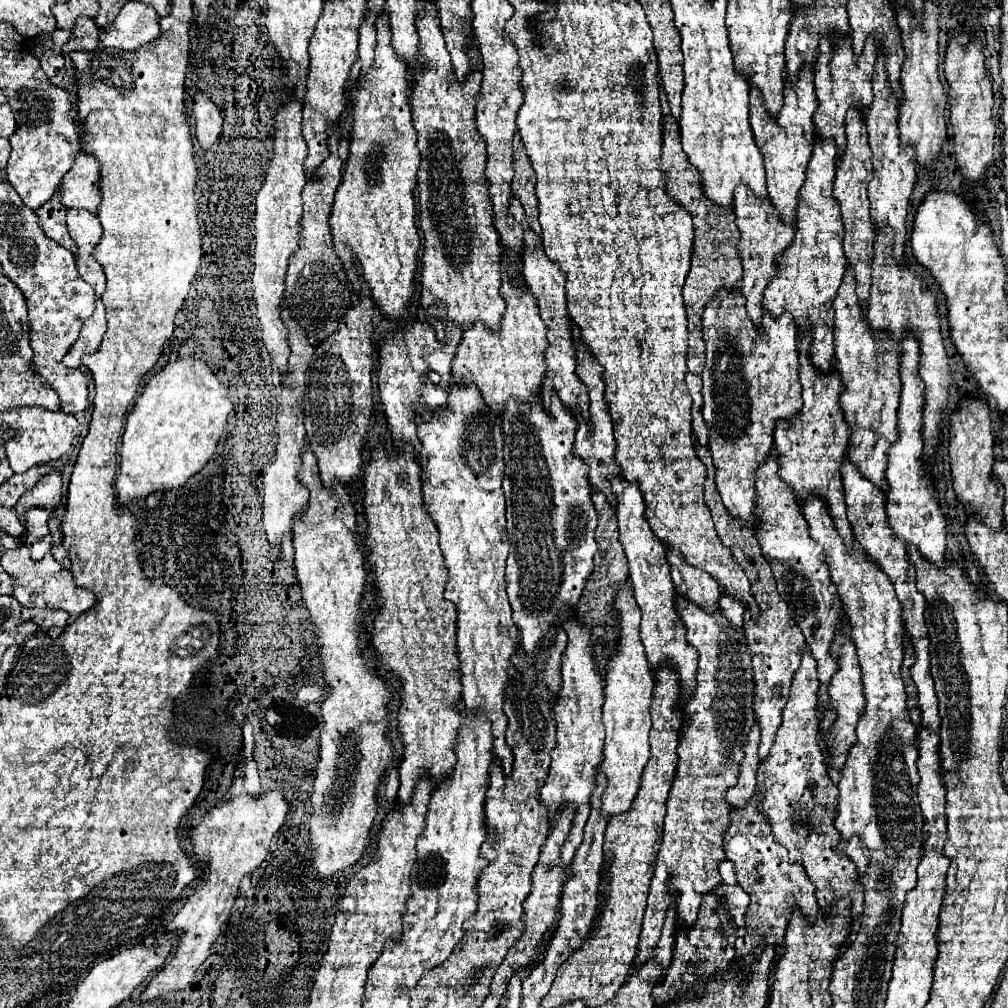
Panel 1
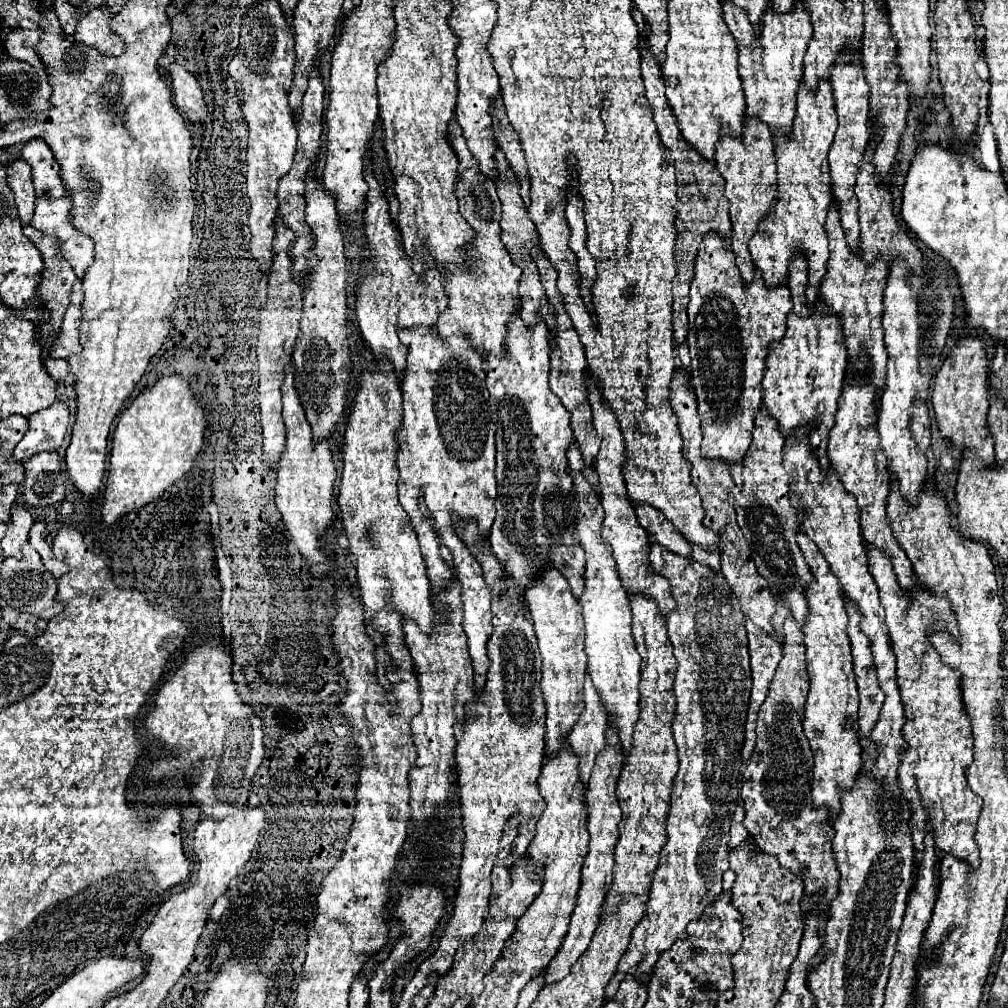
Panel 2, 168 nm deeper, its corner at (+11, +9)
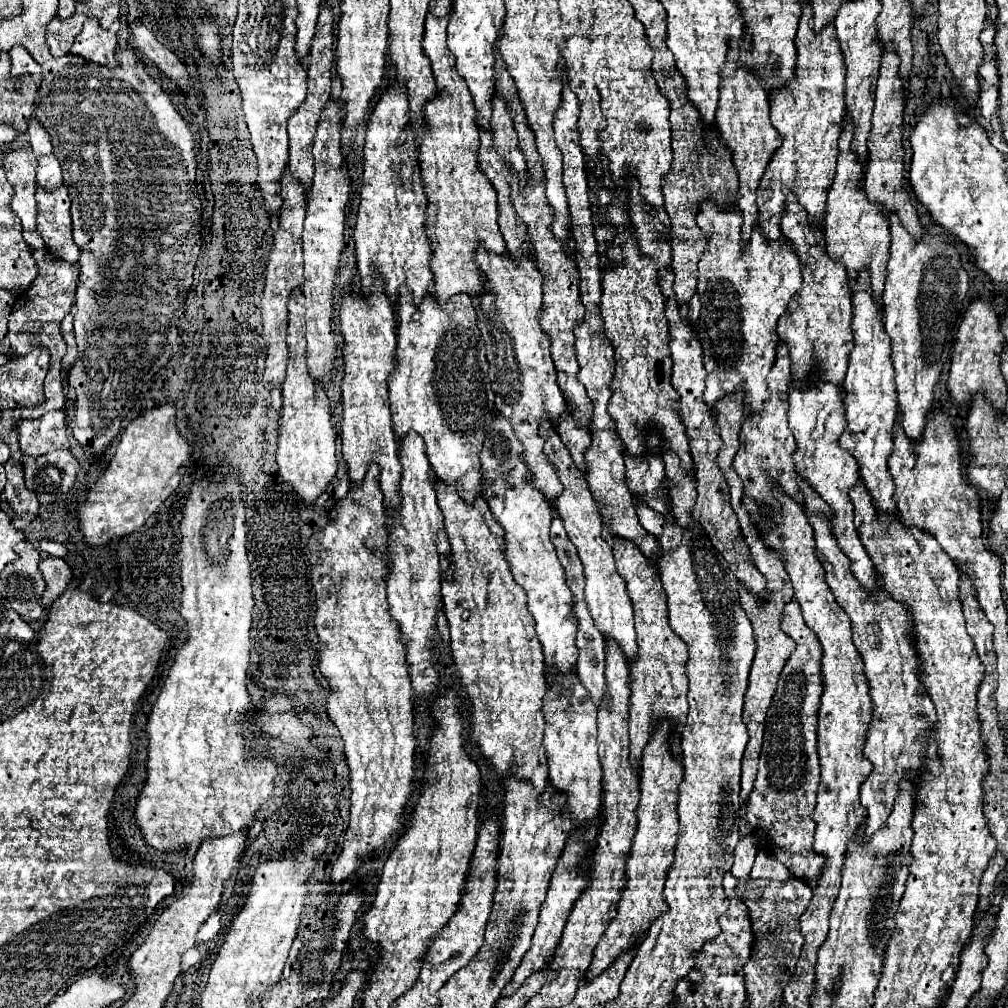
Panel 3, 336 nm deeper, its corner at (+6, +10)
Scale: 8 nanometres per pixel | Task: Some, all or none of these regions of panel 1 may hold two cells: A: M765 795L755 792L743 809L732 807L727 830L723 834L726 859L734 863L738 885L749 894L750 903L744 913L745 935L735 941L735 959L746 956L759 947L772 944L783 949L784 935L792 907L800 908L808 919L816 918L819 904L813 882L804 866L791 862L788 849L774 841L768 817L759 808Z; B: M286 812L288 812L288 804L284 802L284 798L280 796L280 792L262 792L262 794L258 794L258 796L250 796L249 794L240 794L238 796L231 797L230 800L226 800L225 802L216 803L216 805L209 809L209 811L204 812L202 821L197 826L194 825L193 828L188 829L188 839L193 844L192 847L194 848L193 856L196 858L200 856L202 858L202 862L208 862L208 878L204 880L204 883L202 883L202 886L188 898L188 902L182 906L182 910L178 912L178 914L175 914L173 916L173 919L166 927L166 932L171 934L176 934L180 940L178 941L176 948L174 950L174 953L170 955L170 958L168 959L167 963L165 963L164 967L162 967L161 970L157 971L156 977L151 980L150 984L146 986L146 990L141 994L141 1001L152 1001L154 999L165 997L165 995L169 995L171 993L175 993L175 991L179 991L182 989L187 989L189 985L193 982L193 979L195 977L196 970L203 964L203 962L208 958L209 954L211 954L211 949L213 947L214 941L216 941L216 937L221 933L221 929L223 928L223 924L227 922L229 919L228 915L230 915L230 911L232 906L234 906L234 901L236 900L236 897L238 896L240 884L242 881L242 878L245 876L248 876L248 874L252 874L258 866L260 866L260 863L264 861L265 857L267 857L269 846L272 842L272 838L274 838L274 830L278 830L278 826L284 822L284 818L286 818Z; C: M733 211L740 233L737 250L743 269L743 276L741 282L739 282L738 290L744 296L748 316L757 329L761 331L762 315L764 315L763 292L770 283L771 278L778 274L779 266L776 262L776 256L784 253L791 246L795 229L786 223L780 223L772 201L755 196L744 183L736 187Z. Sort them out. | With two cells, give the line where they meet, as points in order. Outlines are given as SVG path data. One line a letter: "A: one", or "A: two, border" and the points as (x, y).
A: one
B: one
C: one

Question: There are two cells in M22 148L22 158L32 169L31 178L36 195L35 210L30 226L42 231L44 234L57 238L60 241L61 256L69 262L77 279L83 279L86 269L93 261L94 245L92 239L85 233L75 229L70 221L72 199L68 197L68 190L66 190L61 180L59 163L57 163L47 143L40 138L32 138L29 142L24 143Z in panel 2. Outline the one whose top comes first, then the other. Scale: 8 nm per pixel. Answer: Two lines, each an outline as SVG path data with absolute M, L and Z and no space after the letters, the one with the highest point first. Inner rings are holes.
M32 138L22 148L22 158L32 169L31 178L36 198L67 197L68 190L61 180L59 163L47 143L40 138Z
M36 198L30 226L44 234L57 238L61 256L69 262L77 279L83 279L94 257L92 239L73 227L70 221L72 199Z

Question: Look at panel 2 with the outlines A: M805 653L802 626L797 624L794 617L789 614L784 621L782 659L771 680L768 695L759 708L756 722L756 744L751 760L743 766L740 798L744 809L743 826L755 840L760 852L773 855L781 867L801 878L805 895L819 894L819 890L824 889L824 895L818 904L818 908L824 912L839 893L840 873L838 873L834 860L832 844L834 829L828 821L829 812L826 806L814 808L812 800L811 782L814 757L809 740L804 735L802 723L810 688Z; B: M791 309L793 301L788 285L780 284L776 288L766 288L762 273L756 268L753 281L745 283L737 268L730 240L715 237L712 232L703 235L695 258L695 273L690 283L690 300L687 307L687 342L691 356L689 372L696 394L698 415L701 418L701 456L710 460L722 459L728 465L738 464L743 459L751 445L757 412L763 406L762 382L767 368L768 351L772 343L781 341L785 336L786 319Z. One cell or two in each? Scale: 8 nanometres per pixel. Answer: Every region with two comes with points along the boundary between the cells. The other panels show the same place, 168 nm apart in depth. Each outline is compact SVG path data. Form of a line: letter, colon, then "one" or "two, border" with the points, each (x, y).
A: one
B: one

